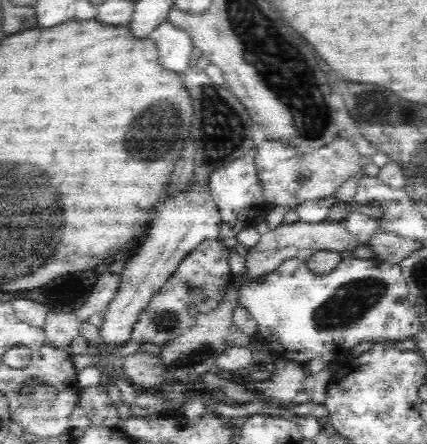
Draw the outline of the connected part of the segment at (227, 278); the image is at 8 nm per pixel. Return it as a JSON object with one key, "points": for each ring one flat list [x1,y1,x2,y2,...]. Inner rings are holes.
{"points":[[206,239,194,247,189,255,186,255,177,269,172,273,167,283,161,287,159,293,149,301,149,305,141,311,131,339,137,343,153,343,163,346,167,341,185,335,196,325,196,318,189,314,189,304,196,306,201,314,213,311,223,298,225,289,232,280,232,268,230,264,230,253,220,240],[189,286,199,287,203,297,190,291]]}

